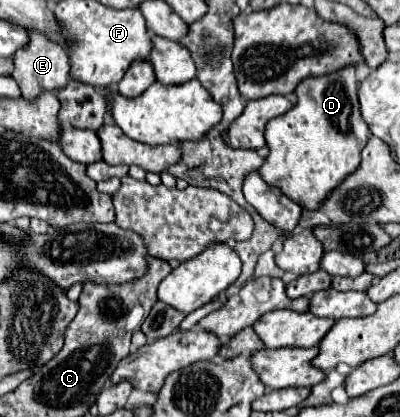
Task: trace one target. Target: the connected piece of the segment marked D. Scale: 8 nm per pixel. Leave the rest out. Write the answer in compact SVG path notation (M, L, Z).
M343 66L321 78L309 76L295 88L295 96L295 106L265 126L269 154L259 172L267 184L281 188L291 200L313 210L347 174L359 168L369 128L359 112L355 66Z

